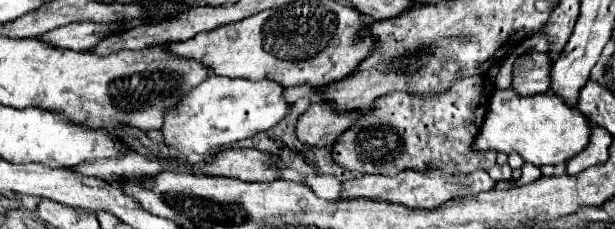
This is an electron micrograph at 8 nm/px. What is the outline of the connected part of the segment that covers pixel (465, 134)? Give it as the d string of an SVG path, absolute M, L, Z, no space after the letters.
M470 76L456 80L452 88L434 98L410 96L408 92L388 92L374 100L370 110L354 120L354 124L344 130L332 144L332 156L338 166L354 174L382 174L394 176L404 170L426 172L438 168L446 174L470 174L474 170L490 170L496 164L496 152L474 152L472 142L484 122L490 90L486 88L484 76Z

